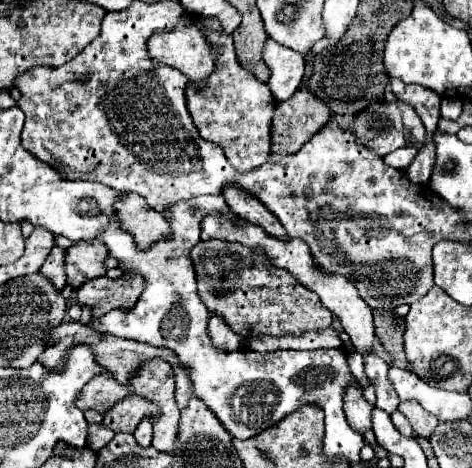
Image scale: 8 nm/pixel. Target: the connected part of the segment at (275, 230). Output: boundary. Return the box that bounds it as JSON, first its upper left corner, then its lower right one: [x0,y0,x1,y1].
[223,184,291,240]

